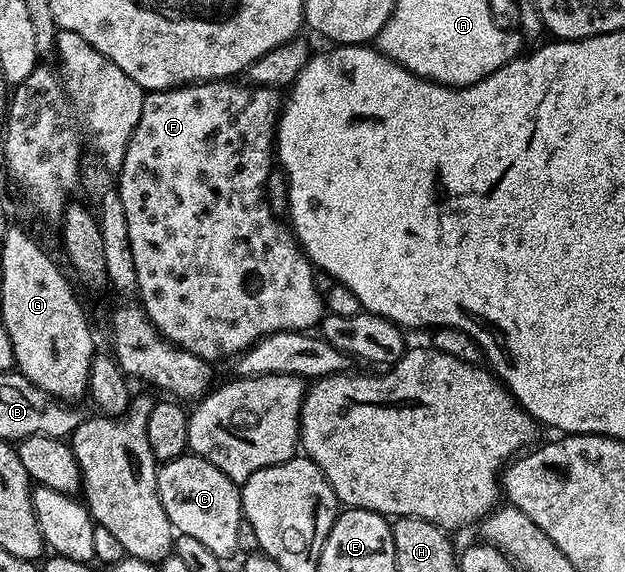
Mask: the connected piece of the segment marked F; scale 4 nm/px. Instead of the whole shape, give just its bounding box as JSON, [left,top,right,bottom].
[116,81,324,361]

